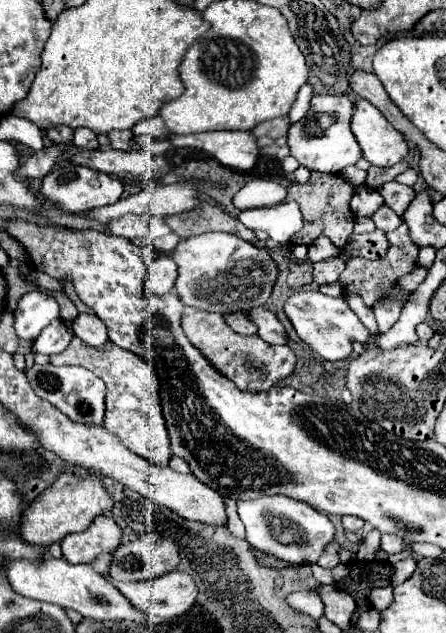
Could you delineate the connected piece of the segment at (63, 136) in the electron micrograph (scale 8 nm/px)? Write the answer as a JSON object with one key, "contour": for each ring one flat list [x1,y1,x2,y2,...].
{"contour":[[53,126,47,130,47,136,55,142,55,144,65,144,73,140,73,130,69,126]]}

